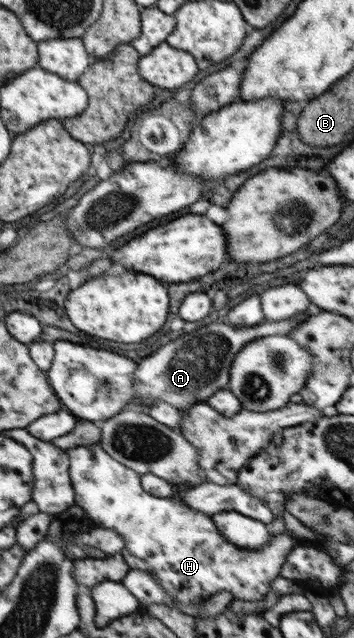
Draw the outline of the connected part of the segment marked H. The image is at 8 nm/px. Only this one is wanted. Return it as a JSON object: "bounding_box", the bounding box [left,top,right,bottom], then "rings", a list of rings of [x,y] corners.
{"bounding_box":[67,445,299,605],"rings":[[[86,445],[67,448],[69,456],[69,477],[75,492],[77,504],[87,517],[100,528],[108,528],[117,532],[125,539],[125,549],[121,556],[128,563],[130,569],[146,571],[156,577],[176,603],[189,605],[200,599],[208,600],[216,592],[227,590],[232,592],[235,599],[256,602],[264,600],[271,590],[272,581],[281,574],[282,565],[288,553],[299,543],[290,532],[272,535],[268,546],[260,550],[242,550],[234,547],[217,528],[210,515],[203,515],[200,511],[190,508],[184,499],[172,495],[160,498],[148,494],[141,485],[141,474],[114,460],[101,446]]]}

